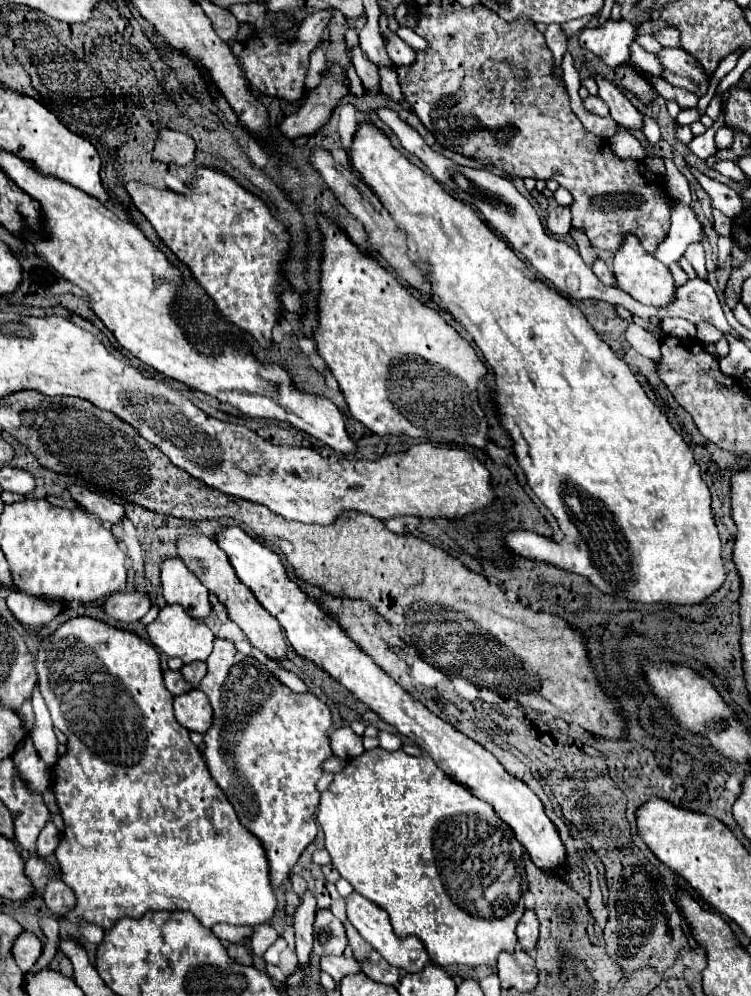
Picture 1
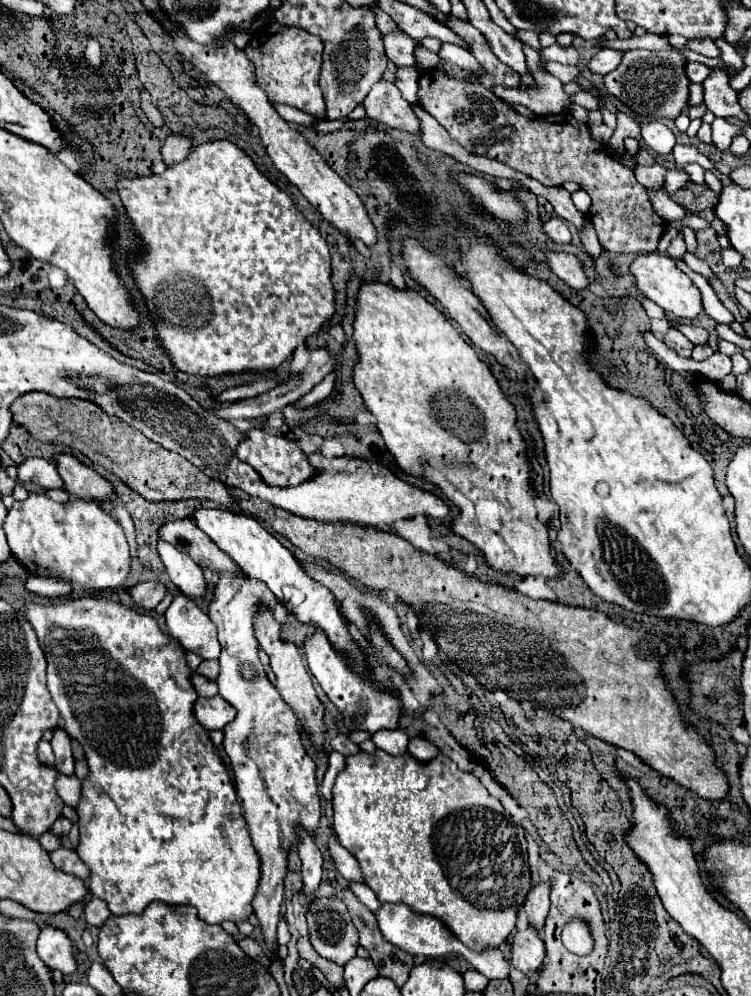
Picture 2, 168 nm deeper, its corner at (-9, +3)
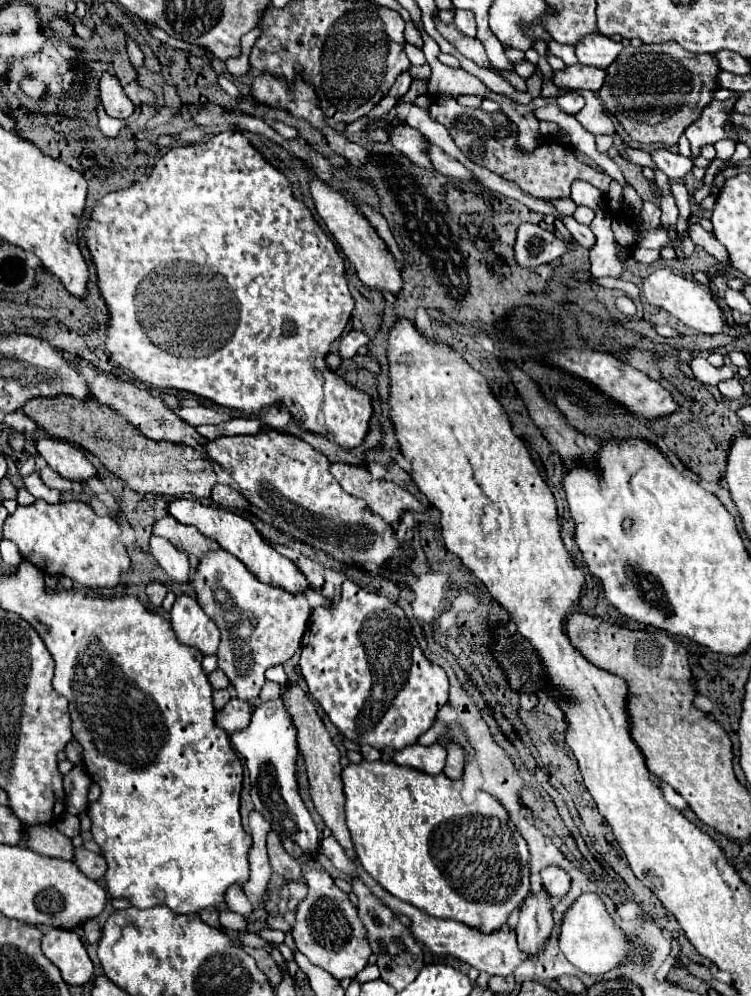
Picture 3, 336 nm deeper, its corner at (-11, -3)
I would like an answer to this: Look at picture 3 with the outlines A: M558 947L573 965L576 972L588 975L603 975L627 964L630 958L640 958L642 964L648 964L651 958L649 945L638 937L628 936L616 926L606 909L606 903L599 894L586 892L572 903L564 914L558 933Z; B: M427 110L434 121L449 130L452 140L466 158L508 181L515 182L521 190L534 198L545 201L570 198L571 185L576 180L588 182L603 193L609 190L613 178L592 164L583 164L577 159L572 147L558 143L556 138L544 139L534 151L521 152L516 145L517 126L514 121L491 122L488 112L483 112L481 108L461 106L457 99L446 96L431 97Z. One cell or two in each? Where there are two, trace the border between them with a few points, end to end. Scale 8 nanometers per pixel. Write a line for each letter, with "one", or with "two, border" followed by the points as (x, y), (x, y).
A: one
B: one

